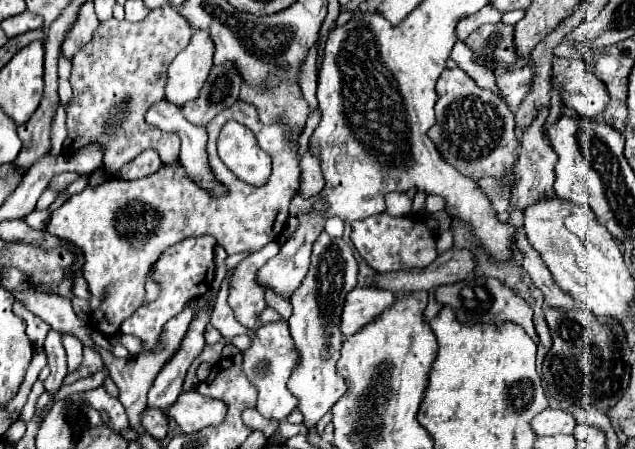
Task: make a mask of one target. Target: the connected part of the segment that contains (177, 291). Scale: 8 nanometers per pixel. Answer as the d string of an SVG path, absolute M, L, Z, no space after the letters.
M201 235L201 237L187 237L185 241L179 241L177 245L165 249L165 253L155 263L153 279L159 283L159 295L153 303L141 305L129 319L125 319L121 331L131 333L143 343L143 351L151 353L157 349L161 333L165 323L181 313L187 303L193 299L205 295L211 287L211 281L215 277L215 263L213 263L213 247L217 239L213 235Z

